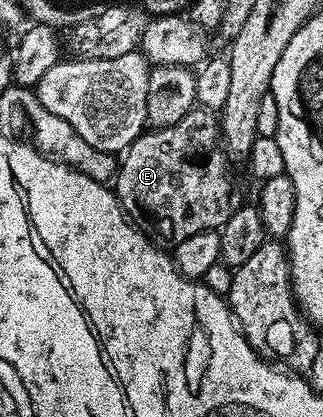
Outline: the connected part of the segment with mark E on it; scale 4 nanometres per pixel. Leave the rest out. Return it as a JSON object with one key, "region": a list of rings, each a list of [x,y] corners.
{"region":[[[195,107],[172,127],[143,131],[121,154],[112,188],[139,229],[159,242],[177,243],[205,229],[221,230],[234,212],[229,164],[220,144],[219,118],[211,110]]]}

